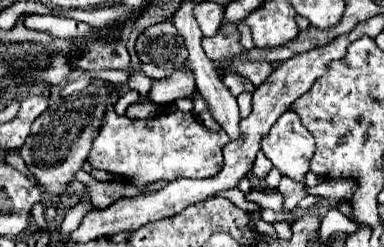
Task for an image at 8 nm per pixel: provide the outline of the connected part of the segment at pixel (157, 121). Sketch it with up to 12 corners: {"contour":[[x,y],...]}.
{"contour":[[108,81],[93,169],[133,185],[221,171],[223,129],[195,113],[119,117]]}

